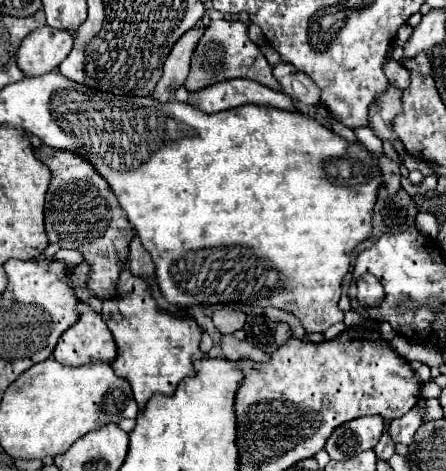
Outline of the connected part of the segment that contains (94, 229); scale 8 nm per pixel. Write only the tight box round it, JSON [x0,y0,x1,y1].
[36,147,134,301]

